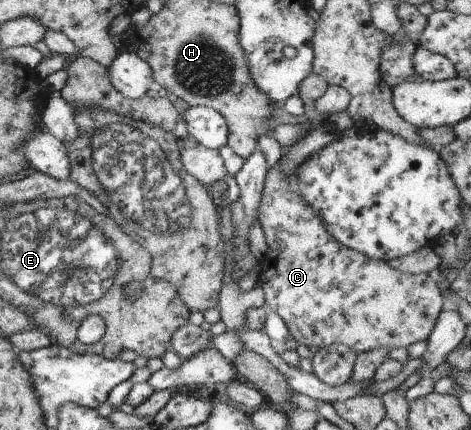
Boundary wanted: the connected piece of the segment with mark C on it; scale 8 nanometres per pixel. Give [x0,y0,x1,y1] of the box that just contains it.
[256,161,441,354]

